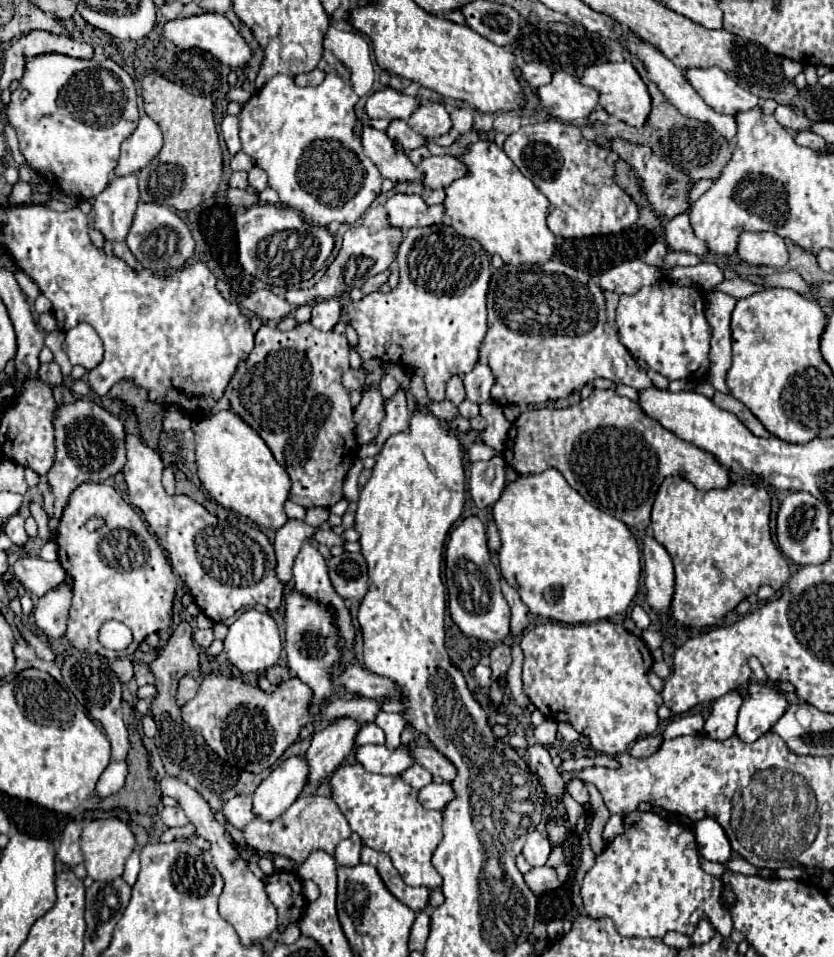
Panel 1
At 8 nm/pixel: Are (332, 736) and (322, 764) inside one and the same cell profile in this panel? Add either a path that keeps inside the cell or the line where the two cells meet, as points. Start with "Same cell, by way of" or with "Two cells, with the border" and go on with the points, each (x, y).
Same cell, by way of (324, 753), (318, 762)

